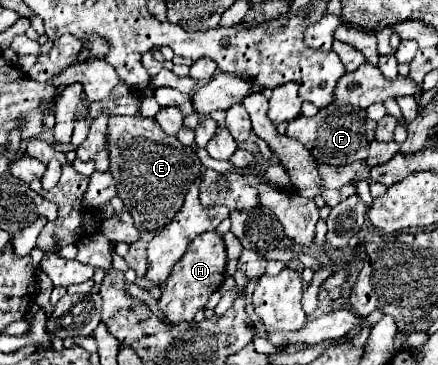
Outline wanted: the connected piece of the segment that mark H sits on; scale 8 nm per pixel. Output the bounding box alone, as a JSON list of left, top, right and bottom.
[158,230,226,324]

